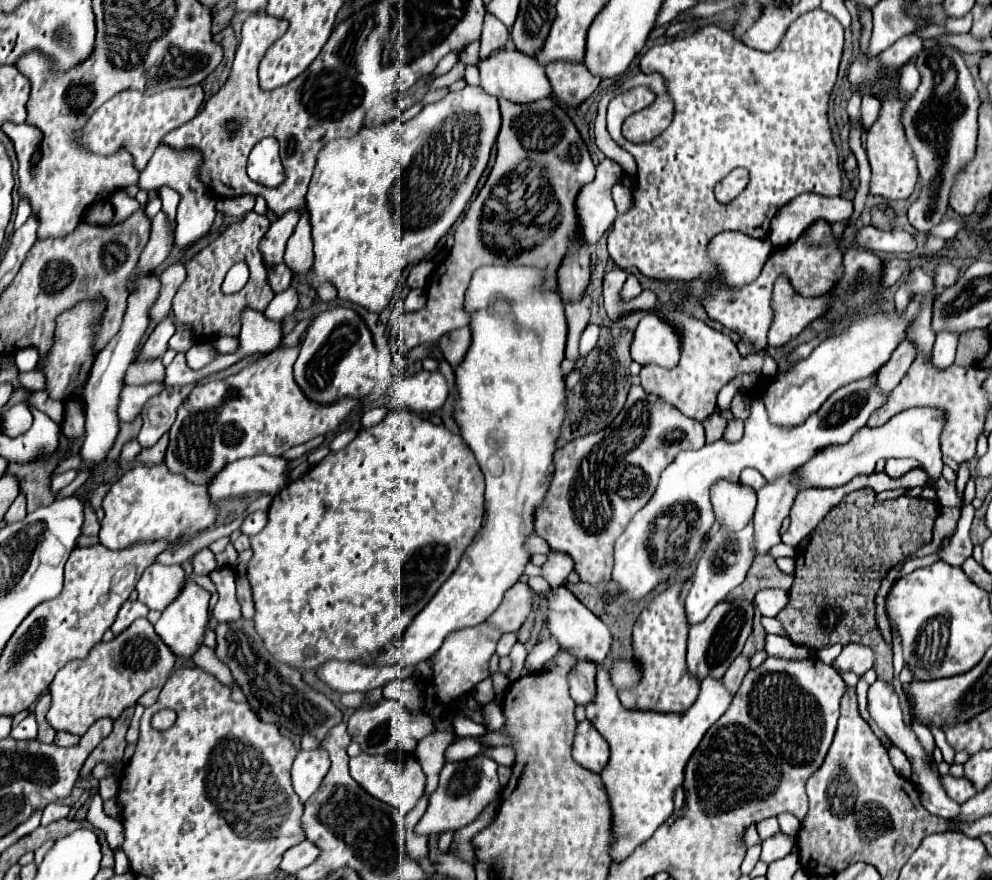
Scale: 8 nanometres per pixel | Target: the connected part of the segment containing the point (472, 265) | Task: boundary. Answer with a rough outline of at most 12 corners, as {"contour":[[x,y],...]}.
{"contour":[[552,99],[500,101],[486,185],[404,343],[470,323],[472,273],[558,285],[594,163]]}

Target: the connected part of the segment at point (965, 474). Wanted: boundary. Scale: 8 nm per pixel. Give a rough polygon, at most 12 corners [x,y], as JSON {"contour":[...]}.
{"contour":[[960,465],[956,491],[958,499],[964,497],[964,487],[970,479],[968,465]]}

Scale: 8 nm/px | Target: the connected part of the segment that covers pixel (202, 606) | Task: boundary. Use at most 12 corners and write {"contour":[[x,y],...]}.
{"contour":[[184,579],[156,633],[182,659],[204,639],[210,593]]}

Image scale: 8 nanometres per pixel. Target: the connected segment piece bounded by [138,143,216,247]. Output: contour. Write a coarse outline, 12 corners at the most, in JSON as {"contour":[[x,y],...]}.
{"contour":[[160,143],[140,189],[180,193],[176,245],[204,237],[216,199],[198,177],[202,151]]}

